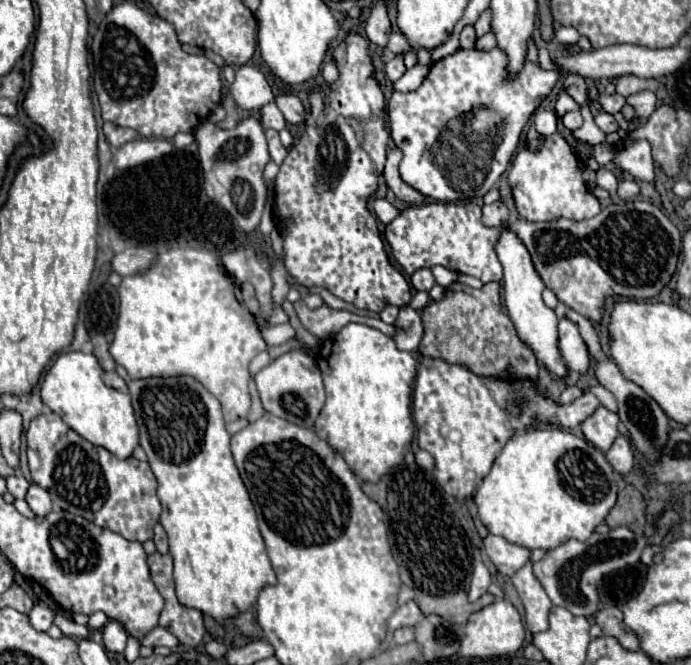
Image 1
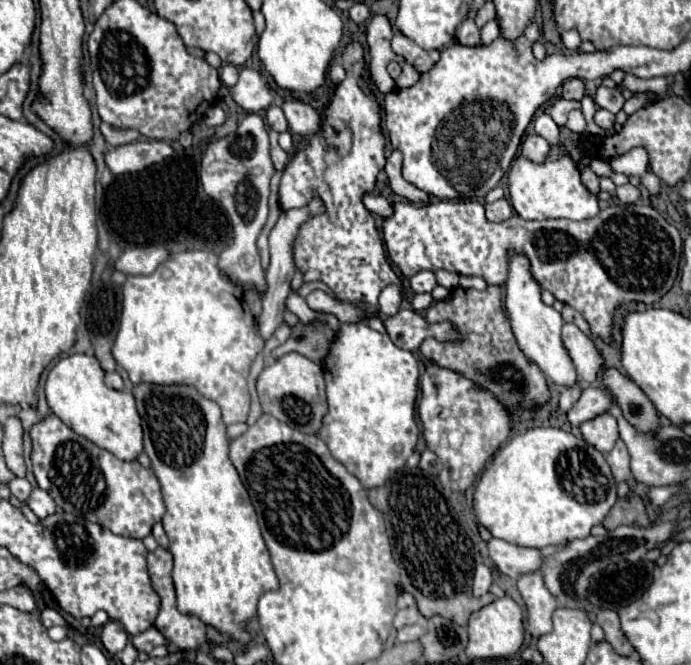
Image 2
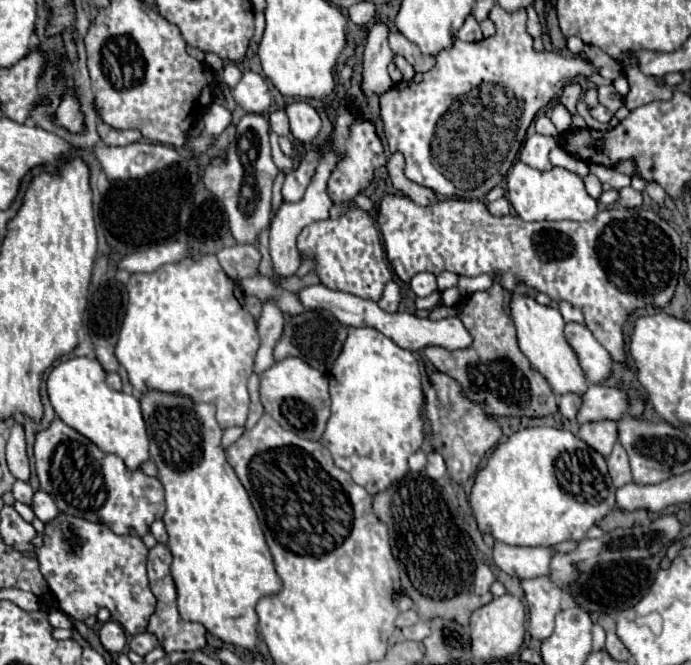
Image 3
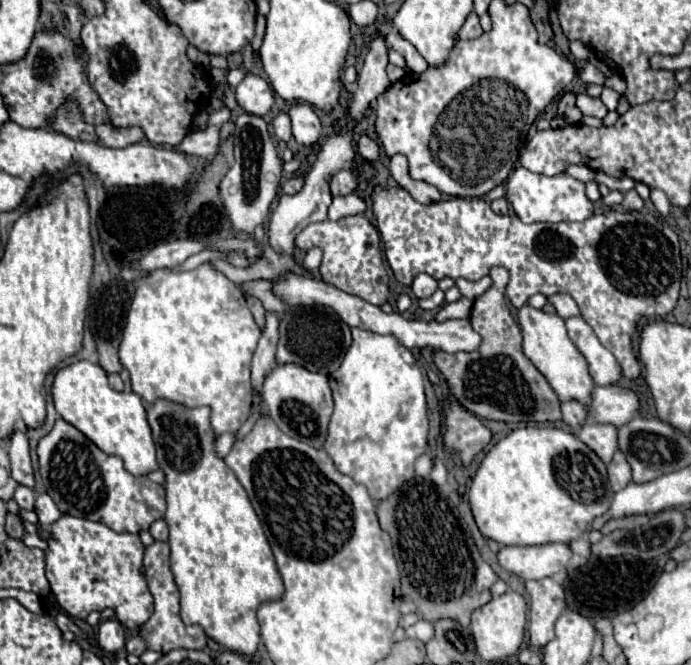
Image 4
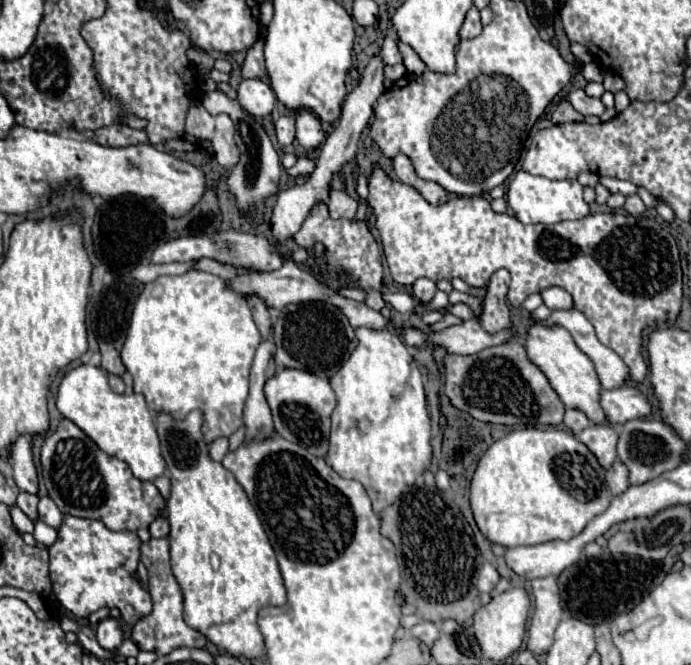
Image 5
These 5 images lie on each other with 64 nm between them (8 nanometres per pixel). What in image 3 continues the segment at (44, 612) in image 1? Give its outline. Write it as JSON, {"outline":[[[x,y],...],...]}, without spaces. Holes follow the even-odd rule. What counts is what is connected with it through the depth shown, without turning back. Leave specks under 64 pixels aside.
{"outline":[[[60,610],[48,612],[48,622],[50,622],[54,628],[72,628],[72,622],[70,622],[68,616],[62,614]]]}

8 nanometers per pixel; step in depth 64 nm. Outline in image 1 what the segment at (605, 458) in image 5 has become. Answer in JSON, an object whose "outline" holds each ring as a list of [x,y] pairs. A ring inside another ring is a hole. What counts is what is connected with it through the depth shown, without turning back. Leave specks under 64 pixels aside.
{"outline":[[[598,406],[596,412],[582,422],[584,438],[592,442],[598,450],[606,452],[618,434],[618,422],[620,420],[616,412],[610,412],[608,408]]]}

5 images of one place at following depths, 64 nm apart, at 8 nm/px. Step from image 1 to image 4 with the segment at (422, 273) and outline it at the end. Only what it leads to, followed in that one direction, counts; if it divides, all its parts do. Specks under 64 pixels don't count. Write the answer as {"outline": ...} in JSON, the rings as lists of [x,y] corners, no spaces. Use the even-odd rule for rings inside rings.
{"outline":[[[418,274],[412,282],[412,292],[416,294],[416,298],[428,298],[436,292],[438,284],[430,274]]]}

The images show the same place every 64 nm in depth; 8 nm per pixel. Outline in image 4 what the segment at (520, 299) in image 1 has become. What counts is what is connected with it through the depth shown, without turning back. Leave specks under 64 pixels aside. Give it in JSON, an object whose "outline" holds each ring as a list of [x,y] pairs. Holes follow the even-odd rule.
{"outline":[[[524,304],[522,308],[518,308],[518,324],[522,330],[522,338],[524,338],[522,342],[524,354],[544,374],[544,378],[548,380],[552,390],[558,394],[558,398],[560,400],[576,398],[578,402],[584,402],[584,406],[588,406],[594,382],[588,374],[584,356],[578,352],[578,348],[572,344],[572,340],[566,334],[564,320],[556,312],[548,314],[544,310],[532,308],[530,304]]]}

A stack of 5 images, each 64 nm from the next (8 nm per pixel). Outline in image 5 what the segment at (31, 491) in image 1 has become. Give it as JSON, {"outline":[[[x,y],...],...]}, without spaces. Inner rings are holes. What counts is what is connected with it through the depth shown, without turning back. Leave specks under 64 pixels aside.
{"outline":[[[42,496],[38,502],[38,520],[42,520],[44,524],[58,528],[62,522],[62,512],[58,510],[58,506],[52,502],[50,496]]]}

